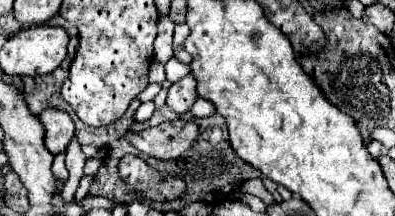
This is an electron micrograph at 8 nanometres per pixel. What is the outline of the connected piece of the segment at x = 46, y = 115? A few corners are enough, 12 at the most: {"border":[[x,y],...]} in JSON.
{"border":[[49,108],[37,116],[51,154],[65,152],[73,120],[65,110]]}

